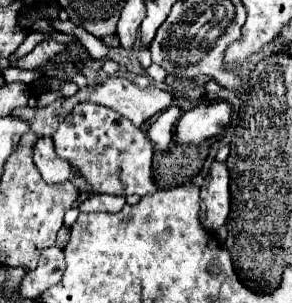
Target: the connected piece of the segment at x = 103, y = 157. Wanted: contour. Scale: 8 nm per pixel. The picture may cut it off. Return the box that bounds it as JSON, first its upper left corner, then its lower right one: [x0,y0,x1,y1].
[53,102,157,196]

